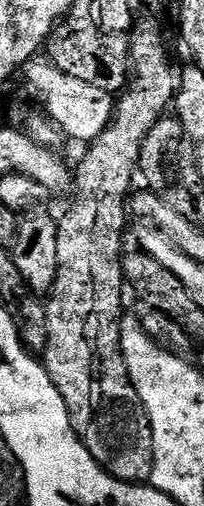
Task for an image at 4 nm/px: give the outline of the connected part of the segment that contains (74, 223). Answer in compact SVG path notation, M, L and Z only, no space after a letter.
M158 21L134 23L131 31L131 57L129 59L130 78L126 83L125 89L118 95L115 103L115 111L111 118L111 122L96 139L86 147L87 155L83 158L83 163L74 171L73 190L80 194L80 198L68 208L62 215L58 215L57 221L57 278L53 284L49 297L46 299L47 308L47 349L42 351L41 361L46 366L49 376L53 380L53 384L57 388L57 392L61 392L61 400L65 400L65 408L69 412L69 420L73 424L73 428L77 432L77 436L81 440L81 444L85 444L85 448L89 448L89 452L93 456L93 460L97 460L97 464L101 464L103 470L108 470L118 482L137 482L146 483L153 472L153 428L149 424L149 416L147 415L147 407L144 406L141 396L137 396L137 388L131 383L131 377L127 371L127 365L123 359L123 349L121 348L121 336L119 335L119 324L123 310L123 290L125 291L125 279L123 276L123 255L125 253L125 245L123 246L123 229L127 226L127 214L123 211L123 197L132 193L131 173L136 173L139 165L139 147L155 125L158 124L160 118L164 117L165 112L172 109L175 96L177 93L177 70L171 67L171 58L167 55L167 46L163 43L163 34L159 31Z

